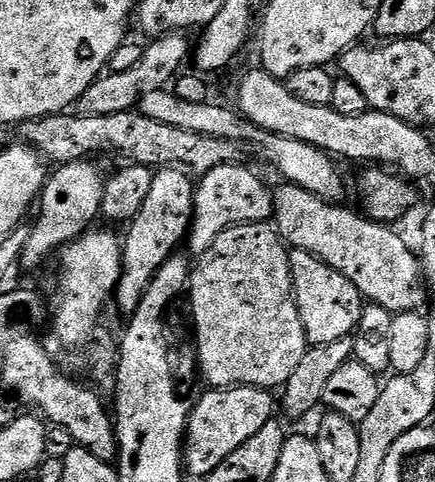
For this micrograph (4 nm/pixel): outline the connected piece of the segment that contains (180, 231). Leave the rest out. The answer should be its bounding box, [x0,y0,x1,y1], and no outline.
[115,167,195,317]

